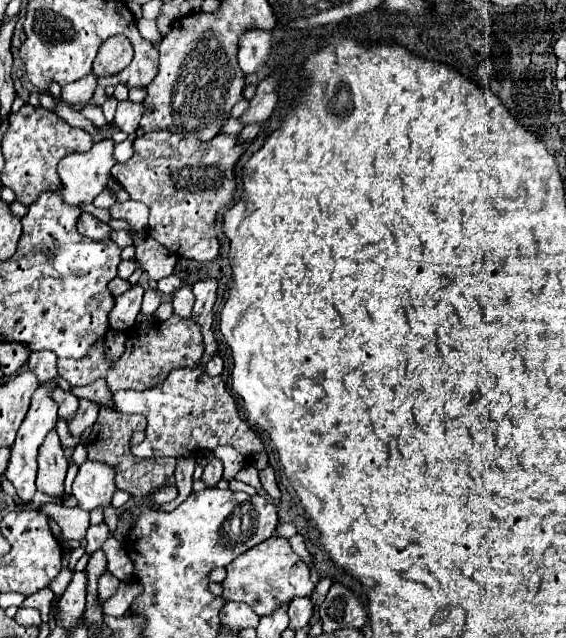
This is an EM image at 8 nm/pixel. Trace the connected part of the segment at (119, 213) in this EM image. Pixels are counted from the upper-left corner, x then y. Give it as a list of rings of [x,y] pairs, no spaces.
[[[127,200],[127,202],[117,202],[109,208],[111,218],[125,220],[135,232],[145,230],[145,218],[147,218],[147,206],[143,202]]]

